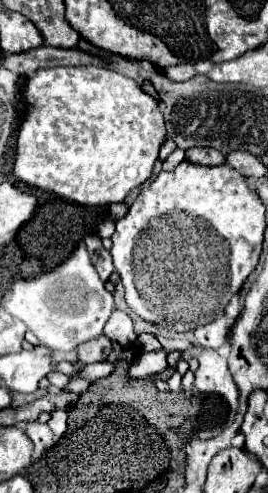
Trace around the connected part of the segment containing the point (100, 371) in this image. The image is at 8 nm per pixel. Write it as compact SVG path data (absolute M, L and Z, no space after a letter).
M102 361L102 363L96 363L96 365L84 367L84 371L80 371L80 375L74 375L72 379L88 379L88 381L96 381L96 379L102 379L102 377L110 375L112 371L114 371L114 365L108 363L108 361Z

